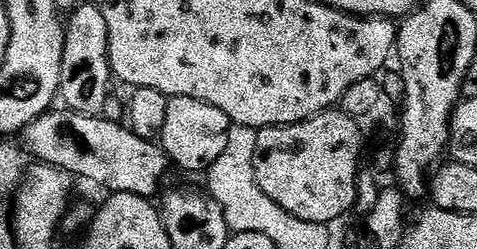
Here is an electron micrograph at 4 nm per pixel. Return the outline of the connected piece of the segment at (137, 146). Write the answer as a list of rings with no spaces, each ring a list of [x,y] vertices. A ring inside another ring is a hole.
[[[52,108],[24,127],[22,138],[22,149],[30,157],[32,154],[39,158],[35,160],[48,167],[66,170],[68,175],[75,177],[76,174],[87,182],[96,182],[111,194],[136,194],[154,199],[169,167],[169,159],[162,145],[137,136],[124,123],[122,126],[119,122],[110,122],[107,116]]]

